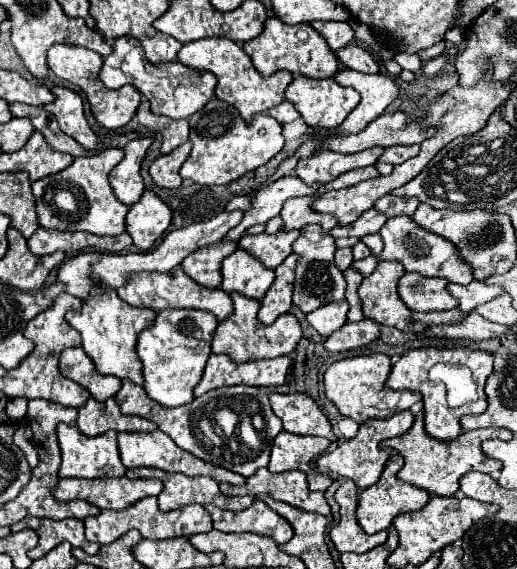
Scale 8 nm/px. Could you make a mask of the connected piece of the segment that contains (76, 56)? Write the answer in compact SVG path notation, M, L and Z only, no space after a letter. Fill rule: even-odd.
M53 45L53 47L49 49L49 53L47 53L47 65L49 65L49 69L51 69L57 77L61 77L61 79L65 79L65 81L69 81L69 83L81 87L81 91L87 95L87 101L89 101L89 105L91 105L93 117L95 117L105 129L111 129L111 131L113 131L113 129L119 129L119 127L127 125L127 123L135 117L135 111L137 111L139 103L141 103L139 91L137 91L133 85L123 85L121 89L107 89L107 87L101 83L101 79L99 79L99 69L101 69L101 65L103 65L103 57L101 57L101 55L97 55L97 53L93 53L93 51L85 49L85 47Z

